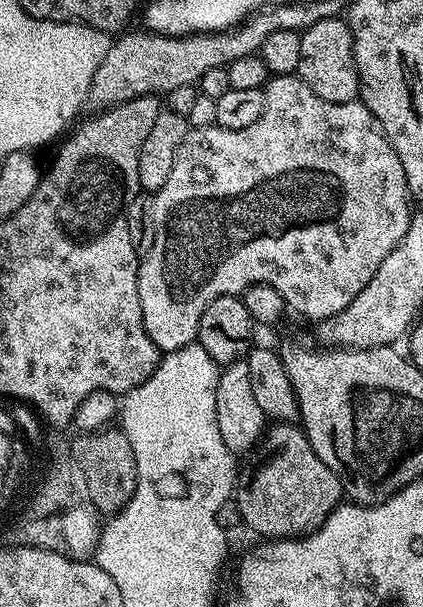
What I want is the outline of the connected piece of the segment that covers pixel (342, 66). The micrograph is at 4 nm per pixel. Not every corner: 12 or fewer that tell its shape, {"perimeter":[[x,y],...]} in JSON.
{"perimeter":[[346,18],[300,34],[297,74],[321,101],[354,103],[359,74]]}

